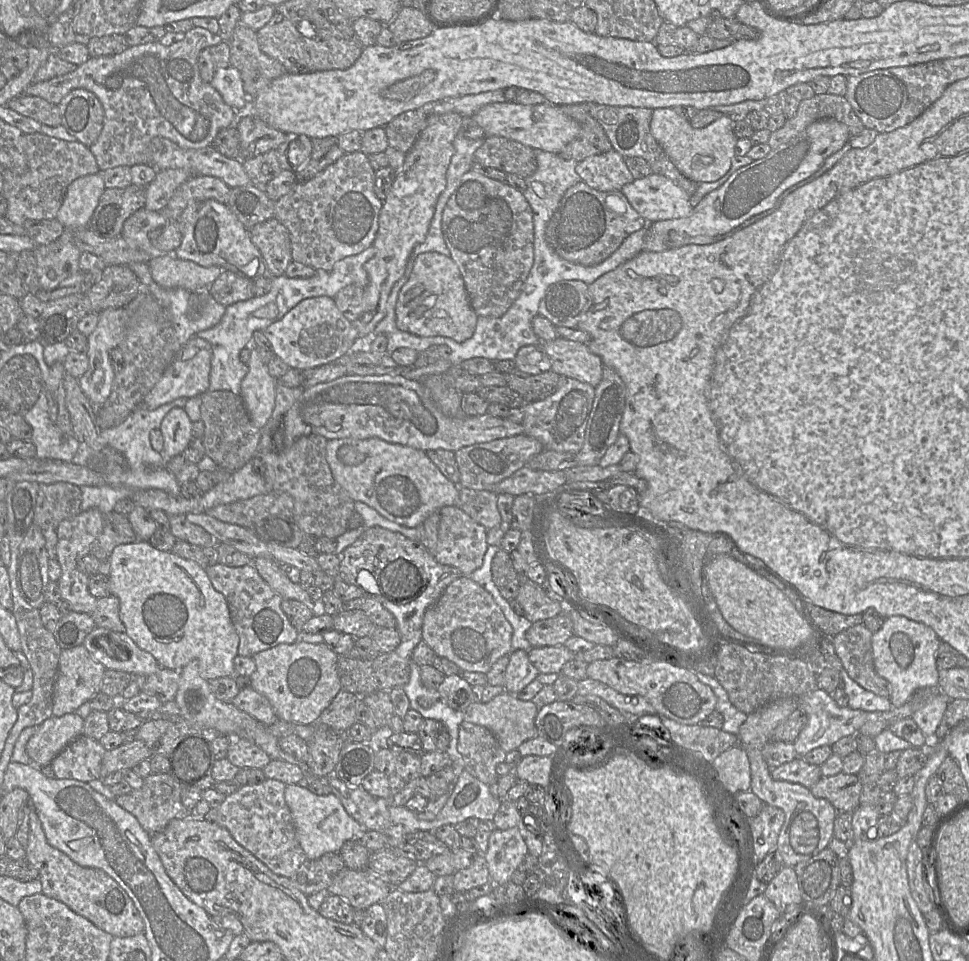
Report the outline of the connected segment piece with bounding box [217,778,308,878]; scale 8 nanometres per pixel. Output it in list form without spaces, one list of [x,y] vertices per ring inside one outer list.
[[[267,778],[256,785],[242,786],[238,791],[226,796],[217,809],[217,823],[225,827],[236,842],[263,862],[273,873],[290,878],[308,858],[296,836],[292,815],[284,798],[285,787],[285,783]]]

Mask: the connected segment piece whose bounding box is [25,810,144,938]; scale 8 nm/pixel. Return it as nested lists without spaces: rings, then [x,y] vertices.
[[[35,810],[29,814],[29,840],[26,859],[38,870],[45,896],[58,900],[97,928],[116,938],[127,938],[144,932],[144,922],[124,889],[107,873],[76,864],[65,853],[51,846]]]

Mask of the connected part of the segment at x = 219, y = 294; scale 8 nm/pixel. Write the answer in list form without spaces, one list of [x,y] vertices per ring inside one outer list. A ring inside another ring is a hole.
[[[223,270],[208,291],[215,301],[227,307],[254,297],[253,281],[241,274]]]

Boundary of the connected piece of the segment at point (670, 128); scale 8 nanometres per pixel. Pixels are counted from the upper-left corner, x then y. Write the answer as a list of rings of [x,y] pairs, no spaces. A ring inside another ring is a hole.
[[[672,108],[653,109],[651,134],[660,144],[668,158],[687,179],[696,184],[714,182],[724,176],[735,157],[735,117],[723,115],[704,128],[693,128],[690,122],[679,116]]]

